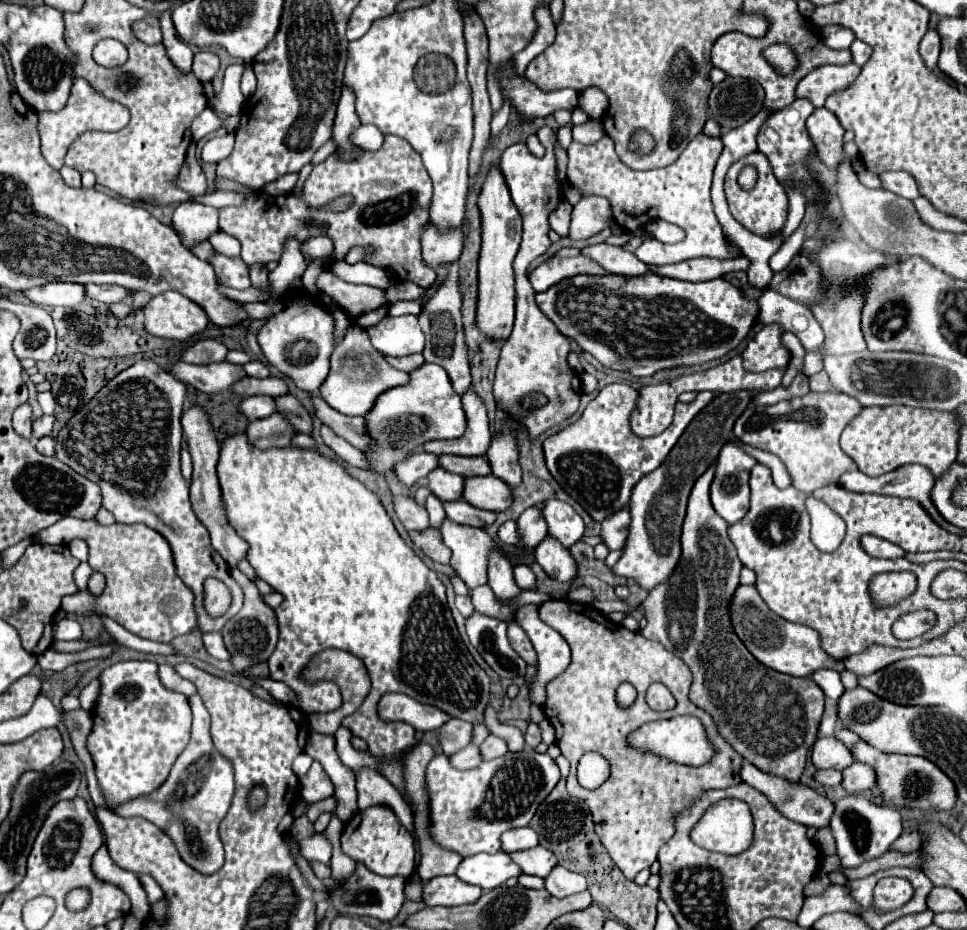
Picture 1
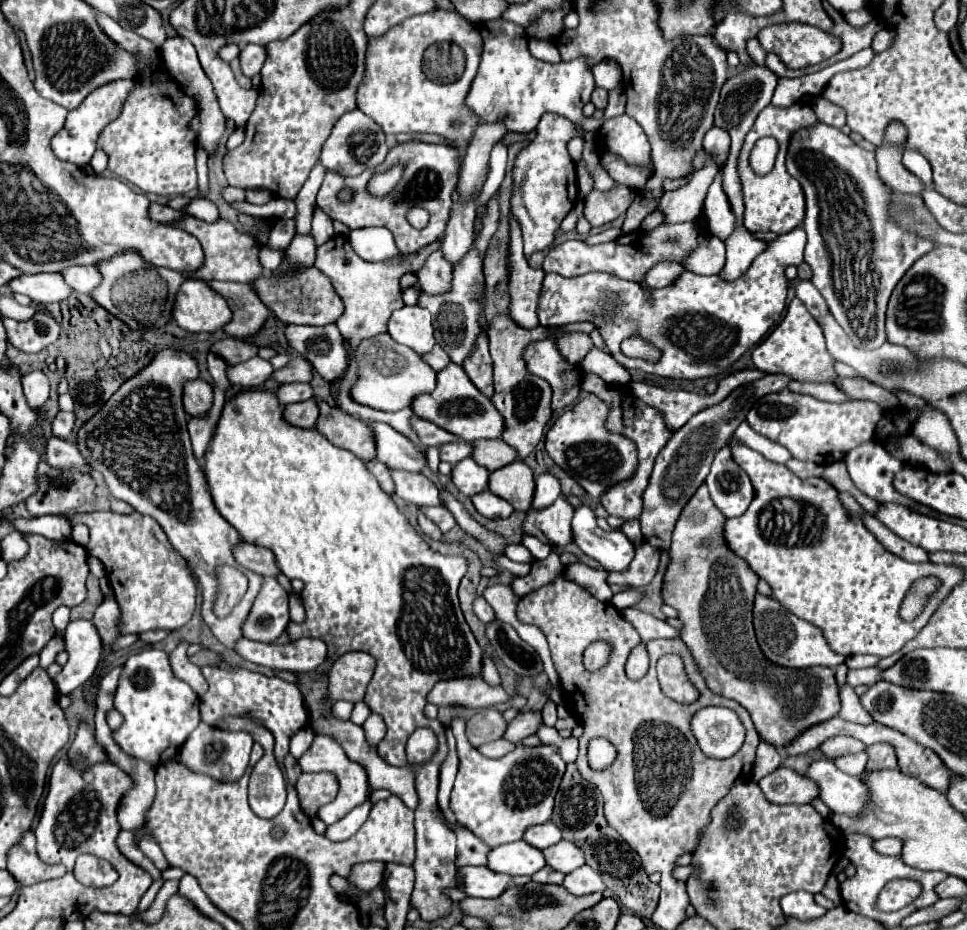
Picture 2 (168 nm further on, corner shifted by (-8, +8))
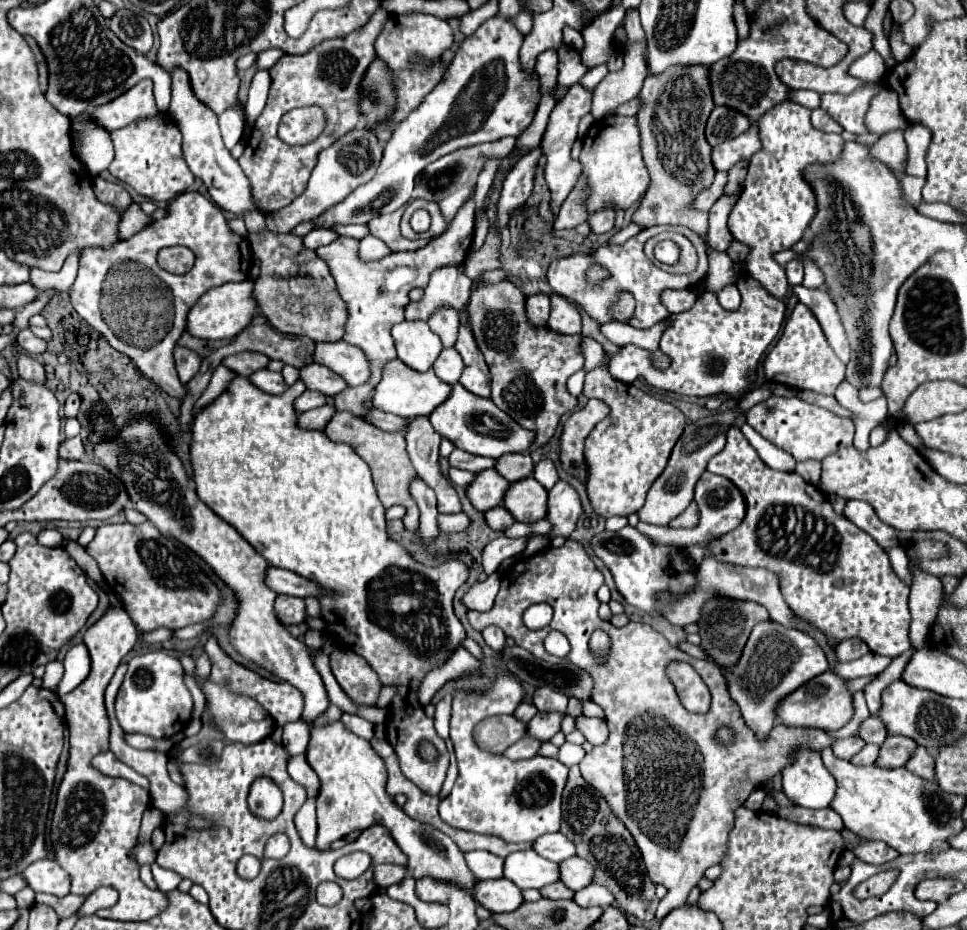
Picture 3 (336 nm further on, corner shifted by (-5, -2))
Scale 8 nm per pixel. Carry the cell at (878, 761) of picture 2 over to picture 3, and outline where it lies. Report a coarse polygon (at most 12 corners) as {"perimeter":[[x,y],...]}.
{"perimeter":[[888,736],[876,760],[882,768],[906,766],[916,742]]}

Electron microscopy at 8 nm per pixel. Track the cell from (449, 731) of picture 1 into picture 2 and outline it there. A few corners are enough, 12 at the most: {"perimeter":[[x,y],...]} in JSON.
{"perimeter":[[495,708],[467,720],[467,740],[479,746],[503,736],[507,722]]}

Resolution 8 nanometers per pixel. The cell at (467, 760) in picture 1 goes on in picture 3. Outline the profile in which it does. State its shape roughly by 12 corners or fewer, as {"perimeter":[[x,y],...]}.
{"perimeter":[[530,734],[520,738],[506,750],[514,760],[538,754],[542,740]]}

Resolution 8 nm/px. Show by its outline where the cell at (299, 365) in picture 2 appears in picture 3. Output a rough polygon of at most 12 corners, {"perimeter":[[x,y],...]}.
{"perimeter":[[322,364],[300,368],[310,390],[336,396],[348,386]]}

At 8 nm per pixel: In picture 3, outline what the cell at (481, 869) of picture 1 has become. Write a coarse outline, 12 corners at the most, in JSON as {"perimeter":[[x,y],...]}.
{"perimeter":[[534,850],[506,860],[506,878],[518,888],[560,880],[558,862]]}

